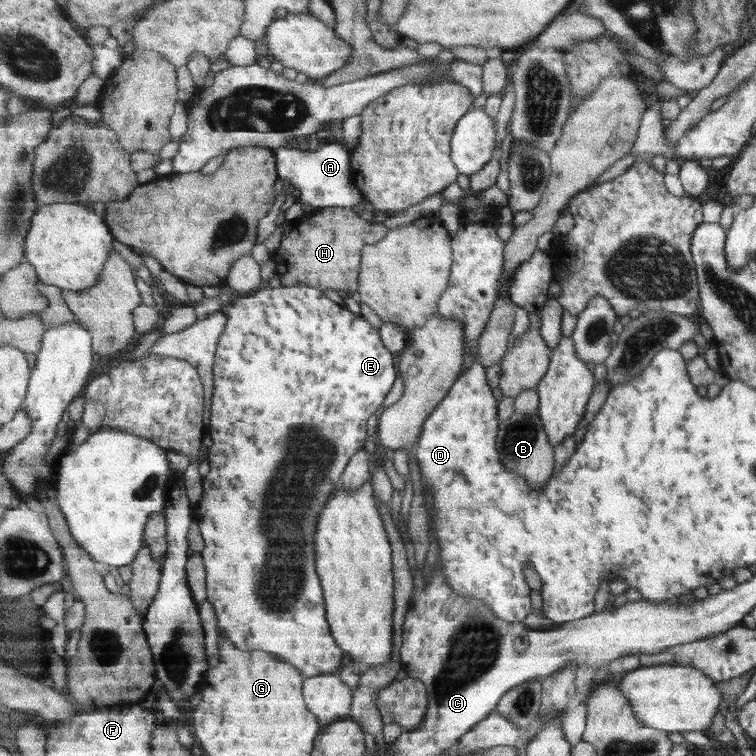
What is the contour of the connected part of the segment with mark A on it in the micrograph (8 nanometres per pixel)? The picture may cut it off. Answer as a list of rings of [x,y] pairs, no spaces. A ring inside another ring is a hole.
[[[326,143],[315,150],[297,148],[276,149],[278,174],[282,181],[287,180],[292,188],[300,191],[300,203],[315,208],[357,208],[366,204],[361,190],[353,182],[352,150],[340,143]]]

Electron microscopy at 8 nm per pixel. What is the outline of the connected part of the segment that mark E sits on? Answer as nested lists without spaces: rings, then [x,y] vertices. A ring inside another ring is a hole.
[[[307,285],[281,286],[279,288],[268,286],[249,296],[237,295],[225,313],[228,315],[229,321],[216,350],[214,373],[217,380],[214,380],[214,384],[217,384],[217,388],[215,388],[215,396],[212,400],[211,424],[207,425],[207,434],[211,434],[210,438],[212,439],[212,445],[208,449],[211,470],[204,476],[204,498],[195,506],[195,520],[199,522],[202,537],[206,542],[202,557],[208,571],[208,602],[214,607],[217,631],[222,636],[229,638],[241,650],[249,650],[249,648],[264,650],[274,654],[283,662],[293,664],[305,678],[323,674],[339,674],[343,670],[341,660],[345,656],[345,651],[337,644],[336,638],[332,635],[324,588],[321,588],[321,580],[317,576],[317,566],[315,566],[315,562],[317,562],[317,556],[315,556],[317,522],[320,522],[319,516],[321,516],[323,508],[339,487],[347,464],[353,459],[354,454],[364,448],[363,444],[367,440],[367,420],[377,412],[379,406],[384,404],[388,394],[392,392],[393,385],[400,377],[395,368],[395,356],[384,345],[380,330],[375,330],[360,314],[357,316],[346,307],[327,298],[325,291],[319,290],[319,288]],[[325,450],[329,450],[331,456],[325,456]],[[295,476],[305,478],[301,482],[301,488],[305,488],[309,492],[299,492],[299,486],[295,486],[297,484]]]

